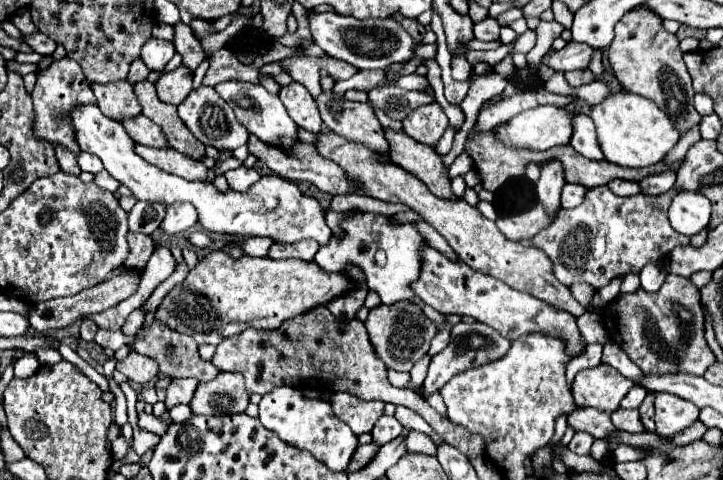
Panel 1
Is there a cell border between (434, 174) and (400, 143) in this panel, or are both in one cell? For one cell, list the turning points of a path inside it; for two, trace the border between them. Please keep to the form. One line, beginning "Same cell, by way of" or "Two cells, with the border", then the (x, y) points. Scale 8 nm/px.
Same cell, by way of (418, 167)

